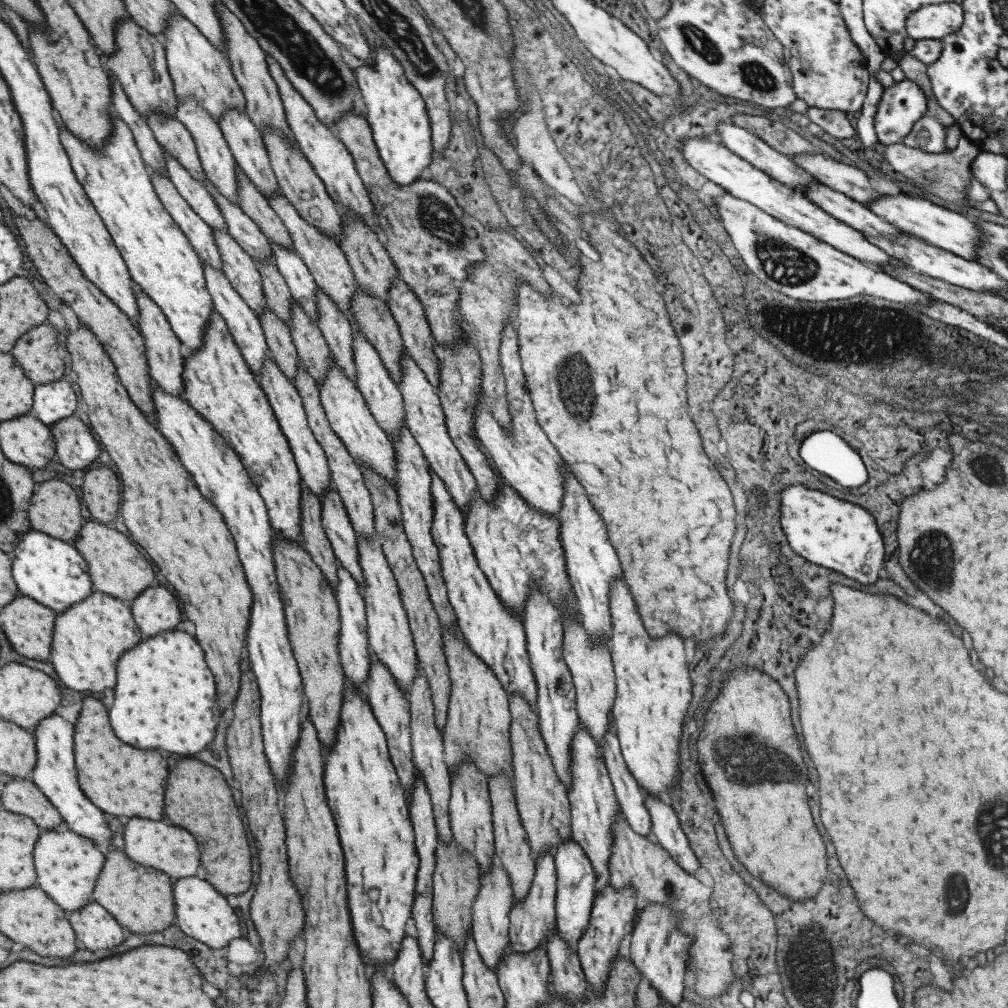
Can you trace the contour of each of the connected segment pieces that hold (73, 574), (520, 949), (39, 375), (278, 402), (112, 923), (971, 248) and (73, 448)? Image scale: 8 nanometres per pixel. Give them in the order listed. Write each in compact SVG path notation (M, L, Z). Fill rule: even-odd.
M30 529L15 543L11 576L19 594L35 600L55 613L63 612L76 602L85 600L93 591L87 563L73 545Z
M543 853L534 860L534 875L525 896L512 903L508 912L508 946L518 953L526 953L535 947L543 947L549 929L555 927L554 896L556 893L556 872L552 853Z
M46 323L21 335L10 355L34 387L62 378L65 362L57 351L57 331Z
M269 354L262 362L257 381L272 408L283 436L288 442L302 486L307 487L317 498L320 498L325 491L331 489L330 472L328 471L325 453L307 426L301 397Z
M91 900L80 910L67 913L74 935L83 948L113 948L124 939L122 926L100 904Z
M900 193L897 195L881 195L870 203L863 204L873 214L885 219L885 222L892 224L901 232L906 232L919 241L942 248L955 256L973 261L978 255L978 248L982 243L982 234L973 219L945 209L925 200L923 197L916 197L910 194Z
M68 416L50 426L55 443L55 457L71 471L91 465L99 456L101 444L89 426L77 417Z

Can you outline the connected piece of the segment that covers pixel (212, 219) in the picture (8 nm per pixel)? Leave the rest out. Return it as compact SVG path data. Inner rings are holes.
M162 150L162 157L167 169L167 177L171 184L177 189L181 198L191 207L191 210L205 221L213 231L225 231L226 226L213 200L213 197L205 190L205 187L195 179L191 178L185 168L179 166L179 162L167 151Z

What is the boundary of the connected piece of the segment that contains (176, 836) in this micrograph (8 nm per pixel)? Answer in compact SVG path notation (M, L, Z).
M135 816L130 817L129 821L123 824L123 848L121 851L133 862L160 870L172 880L195 876L197 866L200 865L200 850L195 838L191 838L189 832L175 828L175 826L167 826L163 822L141 820Z

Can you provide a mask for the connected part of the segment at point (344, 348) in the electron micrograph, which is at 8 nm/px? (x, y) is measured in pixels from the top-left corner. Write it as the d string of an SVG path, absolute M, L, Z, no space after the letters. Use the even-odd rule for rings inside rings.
M316 286L314 291L316 294L316 310L318 310L318 315L316 316L317 328L320 330L322 337L329 347L333 363L346 374L349 381L354 382L354 386L356 387L355 367L351 348L352 332L350 331L350 322L340 311L340 308L326 295L326 292L323 292L321 287Z

